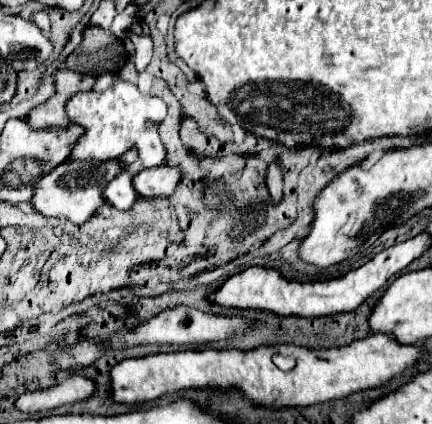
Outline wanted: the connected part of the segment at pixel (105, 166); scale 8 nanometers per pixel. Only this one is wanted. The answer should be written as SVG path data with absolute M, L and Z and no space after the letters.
M110 160L110 162L64 162L36 182L30 202L32 202L34 210L40 212L42 216L68 218L74 224L84 224L104 204L100 186L106 180L112 180L118 172L122 172L122 166L116 160Z

